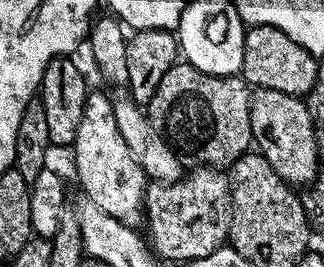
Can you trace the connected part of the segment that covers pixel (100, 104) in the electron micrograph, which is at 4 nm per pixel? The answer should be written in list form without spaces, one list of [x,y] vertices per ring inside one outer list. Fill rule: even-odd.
[[[94,90],[87,94],[84,117],[76,133],[72,154],[74,171],[78,174],[78,183],[86,194],[85,198],[104,209],[104,213],[116,217],[116,221],[137,228],[138,222],[144,219],[148,180],[136,157],[132,157],[128,145],[124,145],[124,137],[120,137],[111,96],[101,95]]]

